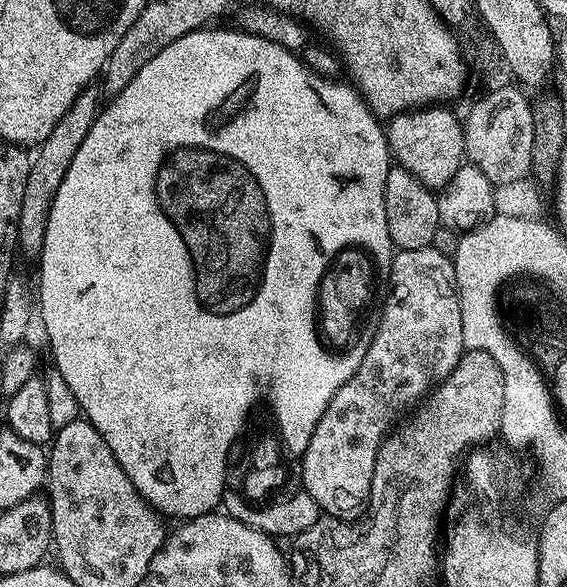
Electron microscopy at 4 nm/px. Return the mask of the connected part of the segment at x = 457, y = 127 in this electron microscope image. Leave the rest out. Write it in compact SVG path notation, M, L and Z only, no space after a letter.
M426 108L413 110L407 114L397 114L396 117L388 119L387 137L392 161L402 166L428 190L434 192L441 190L463 165L465 158L463 122L460 117L456 118L449 108Z

